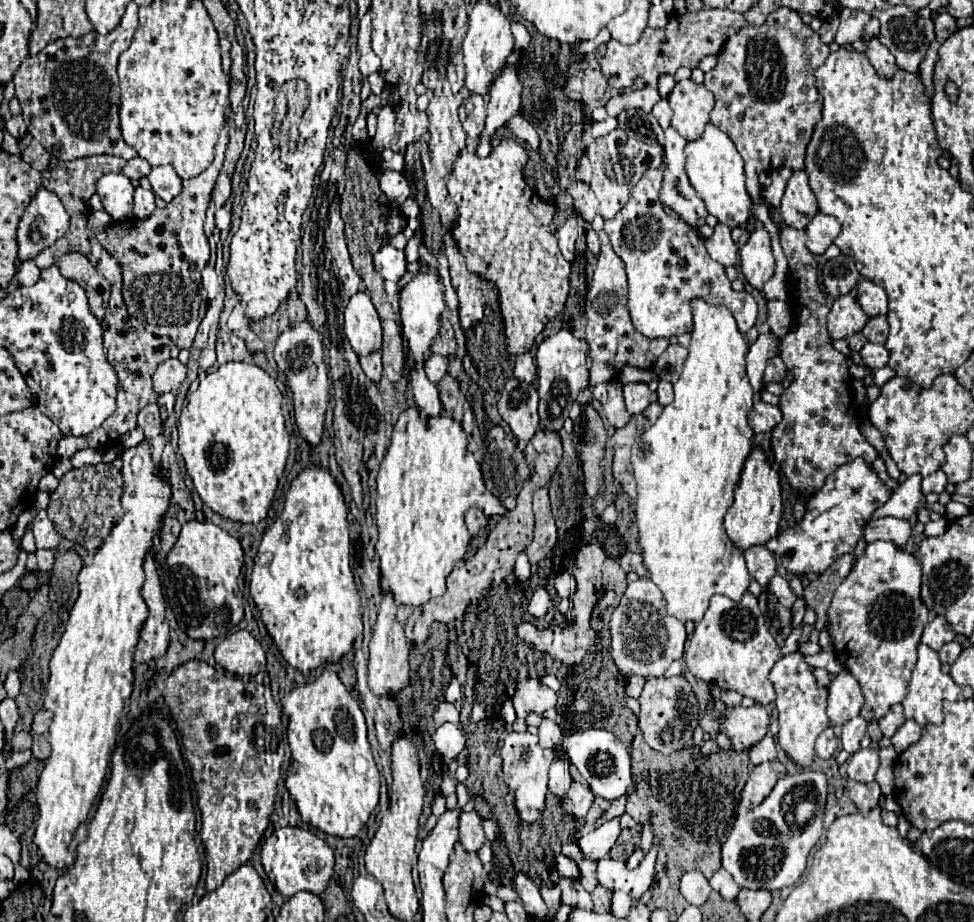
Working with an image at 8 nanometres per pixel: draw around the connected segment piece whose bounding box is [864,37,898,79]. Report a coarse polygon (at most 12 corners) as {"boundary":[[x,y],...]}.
{"boundary":[[864,41],[876,73],[890,79],[898,69],[894,55],[878,41]]}

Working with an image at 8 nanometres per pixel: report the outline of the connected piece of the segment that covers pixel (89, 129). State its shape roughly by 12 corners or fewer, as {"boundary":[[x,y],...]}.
{"boundary":[[108,35],[58,39],[14,75],[28,133],[56,159],[136,151],[118,125]]}

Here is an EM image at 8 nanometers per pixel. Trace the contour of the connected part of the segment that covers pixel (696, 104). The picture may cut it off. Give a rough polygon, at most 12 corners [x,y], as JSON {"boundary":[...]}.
{"boundary":[[690,79],[668,101],[672,127],[686,141],[710,123],[714,95]]}

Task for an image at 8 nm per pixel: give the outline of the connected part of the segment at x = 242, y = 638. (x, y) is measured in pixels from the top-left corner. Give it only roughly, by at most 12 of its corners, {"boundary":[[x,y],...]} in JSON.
{"boundary":[[248,631],[216,647],[216,663],[240,677],[266,667],[266,653]]}

